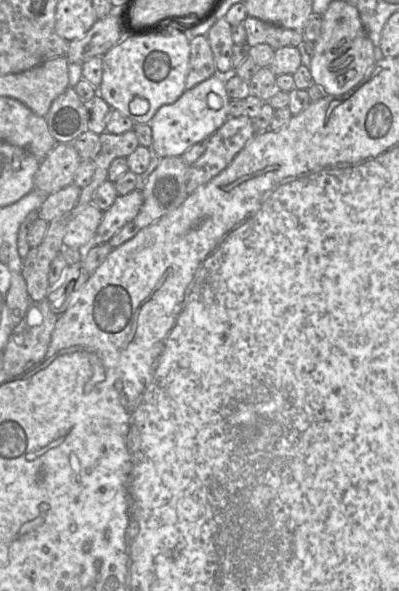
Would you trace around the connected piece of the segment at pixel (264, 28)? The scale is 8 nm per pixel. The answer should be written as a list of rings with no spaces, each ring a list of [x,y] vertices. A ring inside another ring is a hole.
[[[251,16],[246,17],[243,25],[247,34],[246,43],[250,47],[258,44],[268,44],[276,50],[284,46],[297,47],[304,41],[303,31],[269,24]]]

